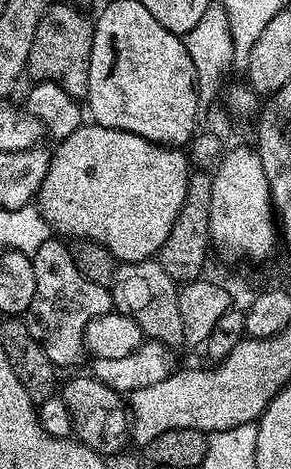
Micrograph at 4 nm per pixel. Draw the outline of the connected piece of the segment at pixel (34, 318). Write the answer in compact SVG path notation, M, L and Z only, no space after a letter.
M50 239L41 244L32 254L35 267L35 299L23 319L54 366L73 365L81 356L86 356L85 328L91 319L113 309L113 295L106 286L87 279L75 267L69 245L61 239Z

